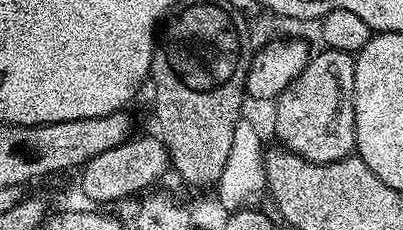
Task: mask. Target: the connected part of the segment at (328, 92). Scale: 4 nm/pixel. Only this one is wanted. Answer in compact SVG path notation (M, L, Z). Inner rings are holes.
M328 48L309 59L308 65L274 101L276 136L289 152L315 164L329 164L353 155L356 115L352 105L356 65L351 52Z

